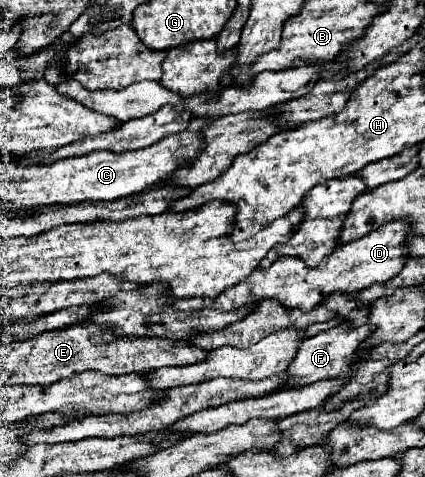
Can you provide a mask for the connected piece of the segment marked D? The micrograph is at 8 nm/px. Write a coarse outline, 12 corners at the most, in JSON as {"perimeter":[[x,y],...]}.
{"perimeter":[[406,225],[338,245],[314,269],[280,257],[212,299],[232,311],[262,299],[308,313],[396,277]]}

